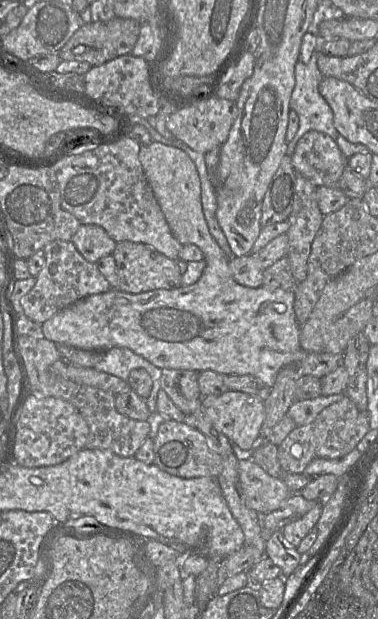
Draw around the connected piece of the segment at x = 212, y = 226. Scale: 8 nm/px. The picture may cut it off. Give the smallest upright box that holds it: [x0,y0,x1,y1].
[127,114,235,258]

